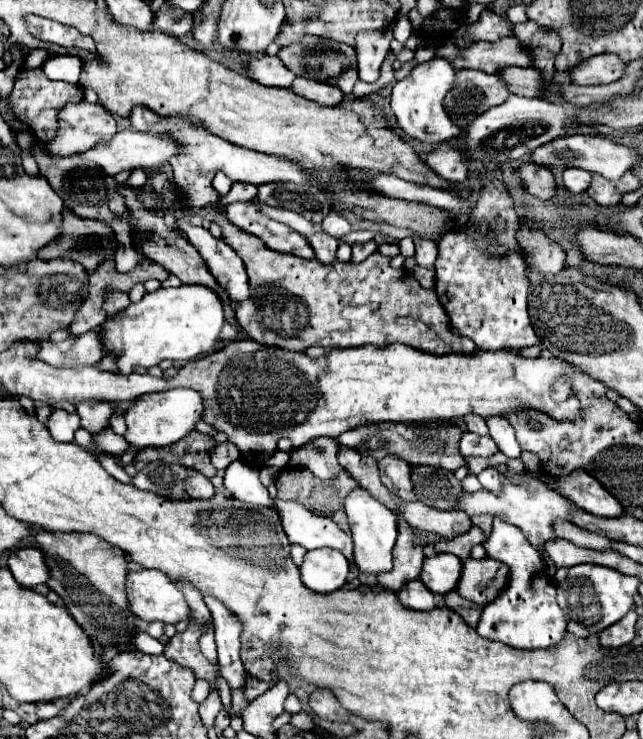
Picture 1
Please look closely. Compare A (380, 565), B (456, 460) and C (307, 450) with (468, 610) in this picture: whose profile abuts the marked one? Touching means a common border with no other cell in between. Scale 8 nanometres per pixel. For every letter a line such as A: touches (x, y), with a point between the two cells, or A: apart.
A: apart
B: apart
C: apart

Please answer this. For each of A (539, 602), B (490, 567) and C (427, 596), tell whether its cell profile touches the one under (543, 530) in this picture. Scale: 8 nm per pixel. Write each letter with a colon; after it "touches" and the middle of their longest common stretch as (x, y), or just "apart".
A: touches (522, 533)
B: apart
C: apart

